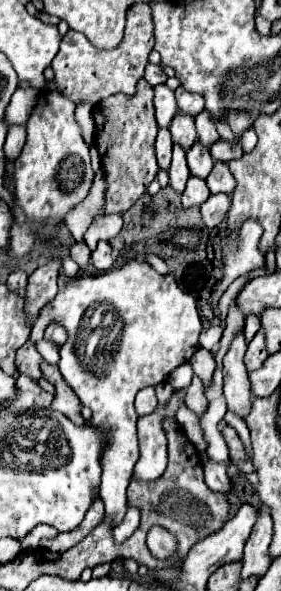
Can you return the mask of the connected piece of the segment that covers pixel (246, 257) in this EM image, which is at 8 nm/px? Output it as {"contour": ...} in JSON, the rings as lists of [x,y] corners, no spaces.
{"contour":[[[245,222],[243,228],[241,228],[241,242],[239,242],[239,250],[237,252],[231,252],[225,244],[225,238],[221,240],[223,244],[223,262],[225,262],[225,274],[223,278],[217,282],[215,286],[215,294],[213,294],[213,310],[215,310],[215,316],[217,316],[217,300],[219,296],[223,294],[223,290],[233,282],[237,280],[239,276],[255,270],[255,268],[261,268],[265,258],[263,254],[259,254],[259,238],[261,238],[261,226],[257,222]]]}

